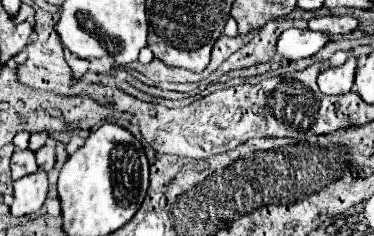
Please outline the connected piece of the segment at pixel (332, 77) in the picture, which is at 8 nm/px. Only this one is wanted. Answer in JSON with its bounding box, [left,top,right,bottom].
[317,58,357,94]

